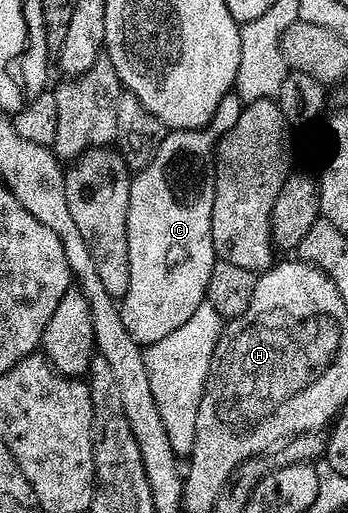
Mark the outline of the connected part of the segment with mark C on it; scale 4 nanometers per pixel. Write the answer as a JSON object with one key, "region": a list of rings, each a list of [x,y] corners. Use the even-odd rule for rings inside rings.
{"region":[[[230,93],[225,95],[223,101],[219,101],[217,112],[213,114],[213,120],[209,122],[208,129],[200,131],[170,130],[166,134],[165,140],[159,145],[155,157],[151,157],[148,165],[142,171],[136,172],[132,176],[129,185],[129,212],[127,213],[127,257],[131,265],[131,285],[127,285],[127,293],[125,298],[120,300],[119,306],[121,316],[123,317],[123,325],[127,325],[127,333],[131,333],[131,337],[135,337],[135,341],[139,344],[148,345],[155,341],[163,341],[163,337],[167,337],[167,333],[175,333],[175,329],[179,329],[179,325],[183,325],[183,321],[187,321],[191,317],[191,313],[195,313],[195,309],[199,309],[199,305],[206,302],[205,290],[207,289],[207,281],[211,281],[211,269],[215,262],[213,242],[211,241],[215,148],[219,142],[219,137],[224,135],[226,131],[229,131],[231,125],[235,125],[235,121],[239,121],[239,113],[242,106],[241,98],[237,94]]]}

